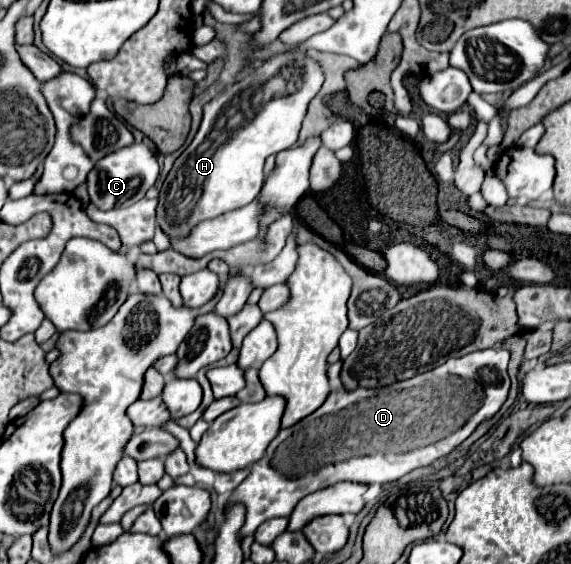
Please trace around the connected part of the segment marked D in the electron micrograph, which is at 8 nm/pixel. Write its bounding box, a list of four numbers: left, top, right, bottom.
[226,348,510,538]

